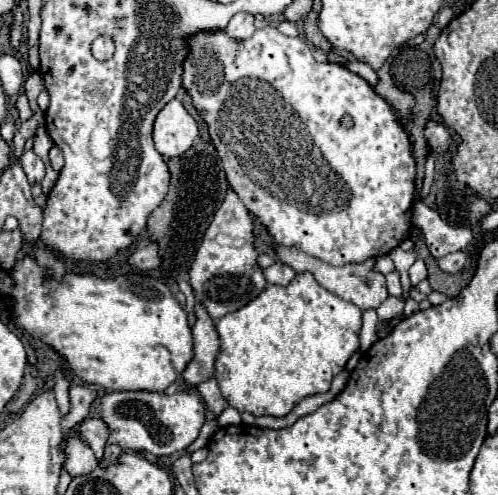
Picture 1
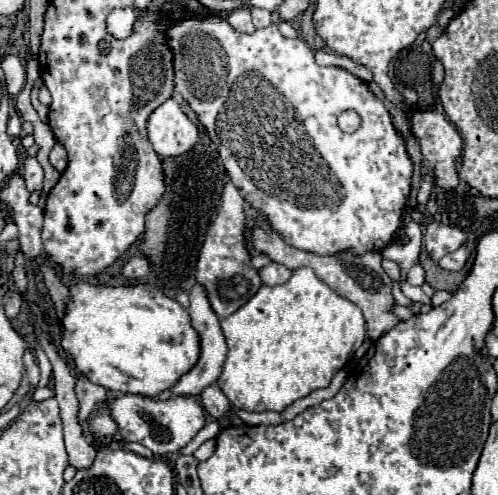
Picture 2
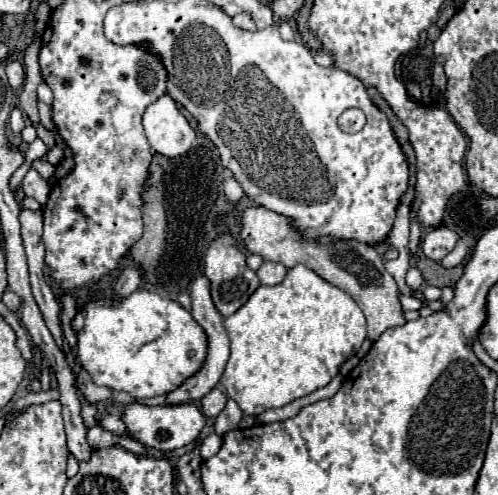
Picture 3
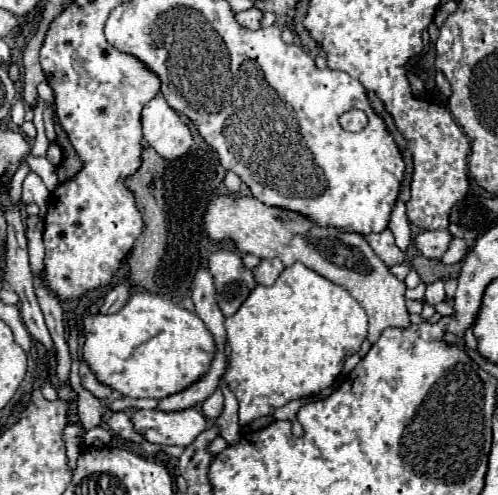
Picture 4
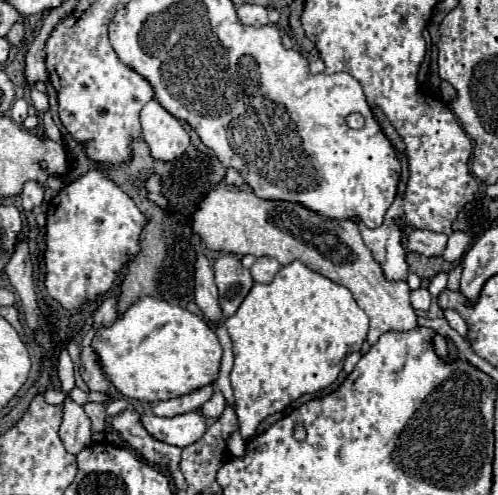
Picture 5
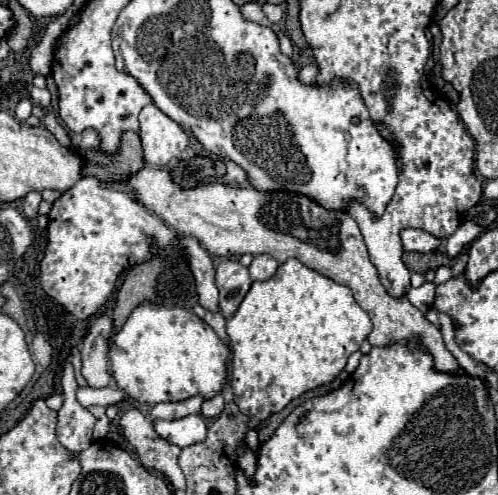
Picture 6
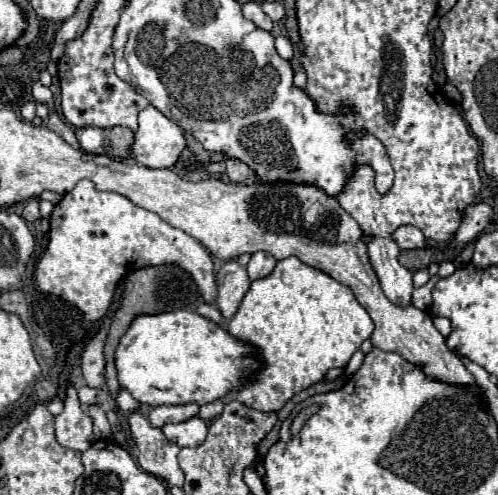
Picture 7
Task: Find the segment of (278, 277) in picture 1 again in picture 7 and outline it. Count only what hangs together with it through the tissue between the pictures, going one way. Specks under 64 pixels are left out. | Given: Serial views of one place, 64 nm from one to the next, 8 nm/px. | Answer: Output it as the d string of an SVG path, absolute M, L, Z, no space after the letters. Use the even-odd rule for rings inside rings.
M256 252L252 254L246 270L248 270L248 276L250 280L258 280L258 278L266 278L276 266L276 258L266 254L266 252Z

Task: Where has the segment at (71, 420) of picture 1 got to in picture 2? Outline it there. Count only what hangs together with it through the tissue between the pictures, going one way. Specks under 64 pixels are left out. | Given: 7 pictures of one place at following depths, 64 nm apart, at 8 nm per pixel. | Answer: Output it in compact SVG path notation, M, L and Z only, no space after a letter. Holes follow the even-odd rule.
M78 376L78 382L76 382L76 396L80 400L80 420L88 420L92 408L98 404L98 402L104 402L108 398L108 390L102 388L102 386L96 386L92 384L86 376Z

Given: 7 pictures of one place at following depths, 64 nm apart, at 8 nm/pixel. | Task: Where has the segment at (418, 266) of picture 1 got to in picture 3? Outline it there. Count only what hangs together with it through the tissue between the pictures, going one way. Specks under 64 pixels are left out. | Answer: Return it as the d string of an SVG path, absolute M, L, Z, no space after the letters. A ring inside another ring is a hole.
M412 266L412 268L408 270L408 274L406 274L406 284L408 284L412 290L418 290L418 288L424 284L422 274L420 274L420 270L418 270L416 266Z

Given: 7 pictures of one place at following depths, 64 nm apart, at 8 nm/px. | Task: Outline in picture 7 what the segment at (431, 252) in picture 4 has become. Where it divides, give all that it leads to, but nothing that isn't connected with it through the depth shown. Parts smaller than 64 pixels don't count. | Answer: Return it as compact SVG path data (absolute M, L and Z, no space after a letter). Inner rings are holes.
M398 226L392 234L392 240L402 248L402 250L410 250L410 248L424 248L426 246L426 238L418 228L412 226Z

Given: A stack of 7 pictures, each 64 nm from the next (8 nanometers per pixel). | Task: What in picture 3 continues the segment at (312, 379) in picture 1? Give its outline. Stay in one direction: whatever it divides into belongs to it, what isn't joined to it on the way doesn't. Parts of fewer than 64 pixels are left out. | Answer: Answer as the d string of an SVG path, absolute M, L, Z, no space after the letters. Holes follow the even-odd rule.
M304 264L290 268L286 278L276 286L258 286L248 302L224 320L224 328L230 338L230 360L220 378L220 388L238 402L244 416L286 406L296 398L324 388L340 372L340 366L360 350L366 338L366 318L356 300Z

